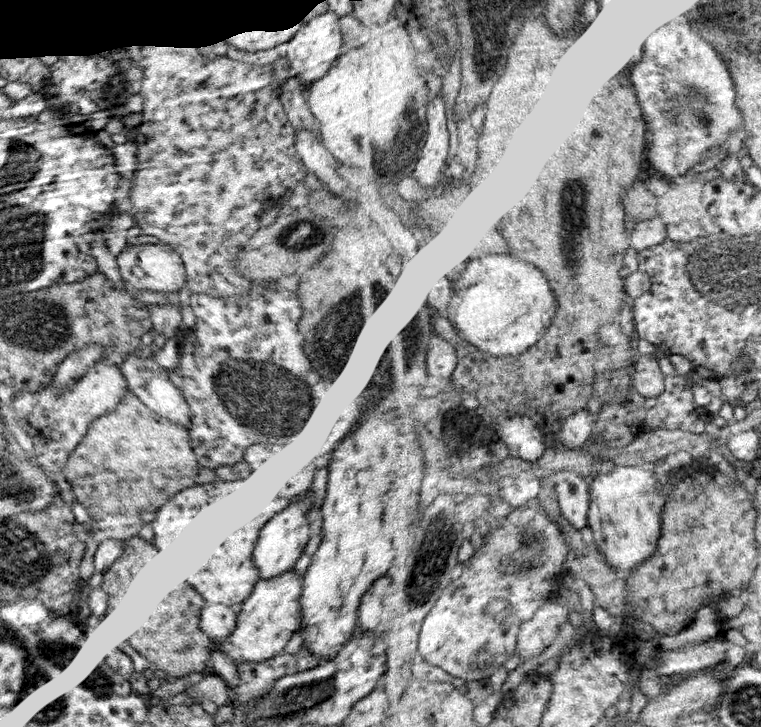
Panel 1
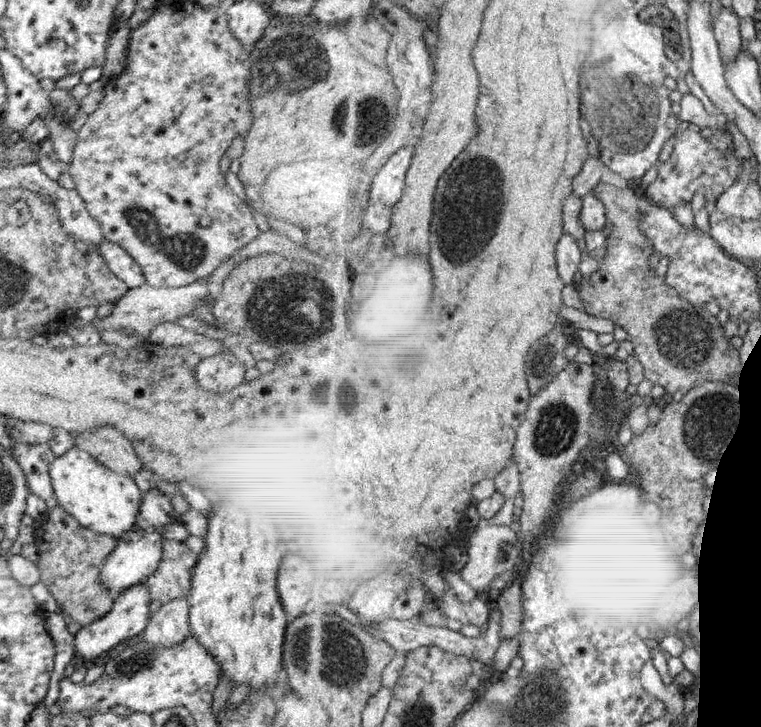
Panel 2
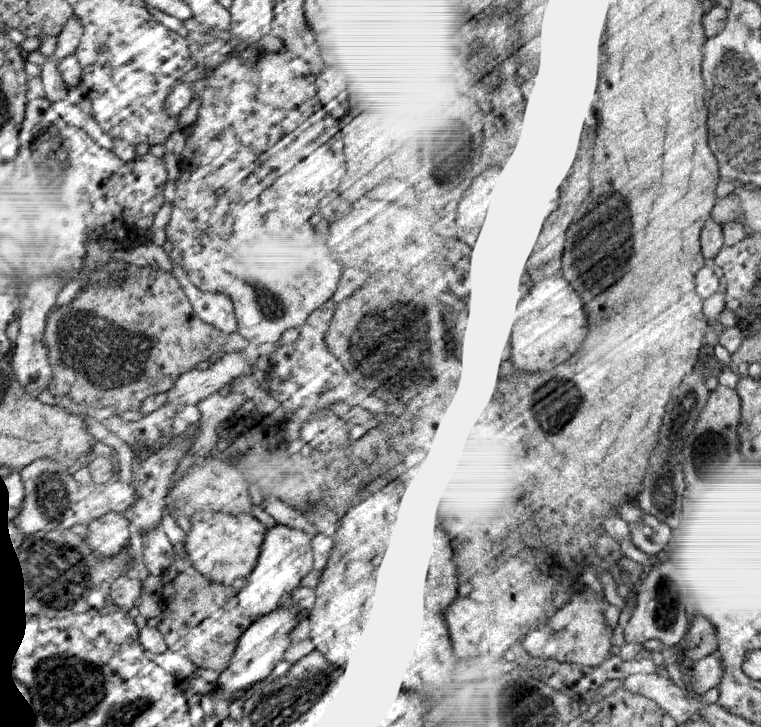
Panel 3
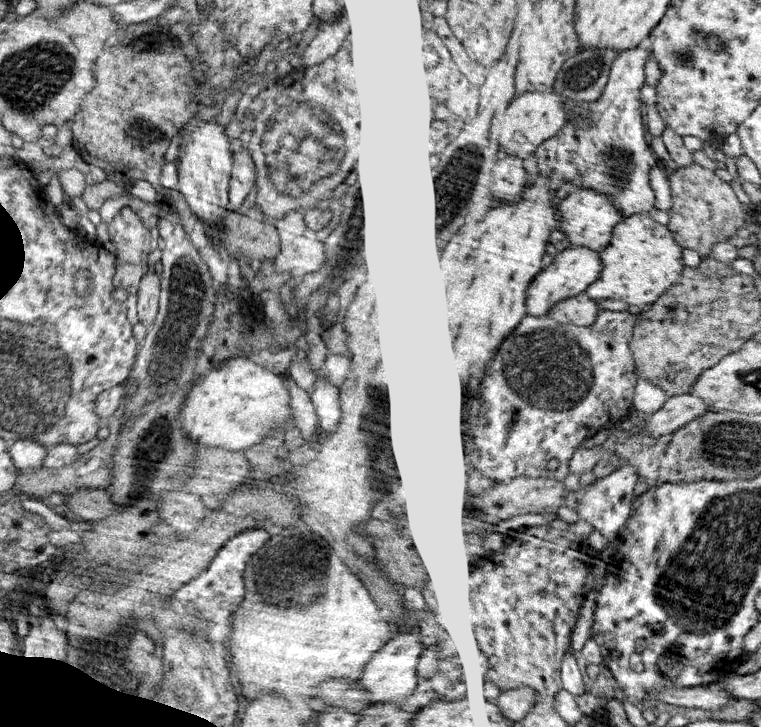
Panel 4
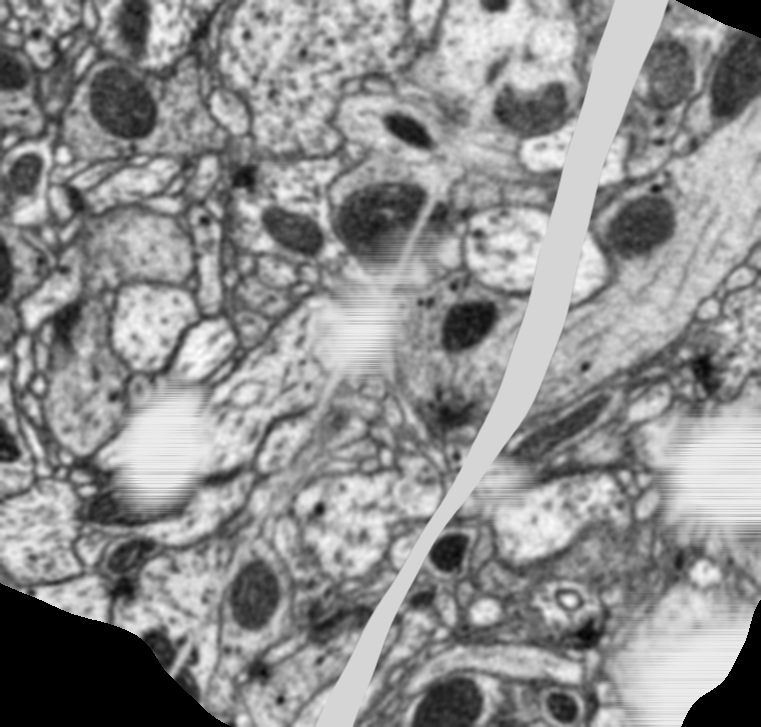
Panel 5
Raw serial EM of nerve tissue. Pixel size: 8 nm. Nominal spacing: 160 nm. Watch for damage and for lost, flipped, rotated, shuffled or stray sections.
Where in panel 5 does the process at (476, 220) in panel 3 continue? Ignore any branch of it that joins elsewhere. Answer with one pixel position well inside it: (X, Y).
(546, 155)

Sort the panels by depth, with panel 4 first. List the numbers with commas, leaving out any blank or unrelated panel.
4, 1, 5, 3, 2

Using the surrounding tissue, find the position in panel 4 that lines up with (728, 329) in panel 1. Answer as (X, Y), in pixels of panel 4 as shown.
(67, 317)

